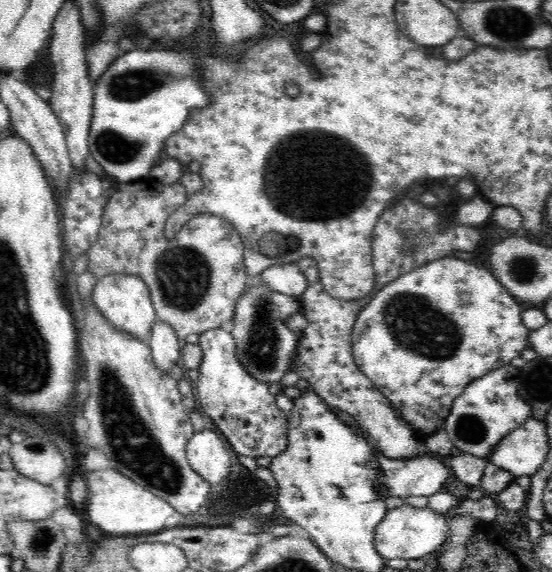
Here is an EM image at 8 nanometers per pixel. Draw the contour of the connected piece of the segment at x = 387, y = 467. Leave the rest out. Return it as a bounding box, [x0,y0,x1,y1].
[377,451,451,497]

